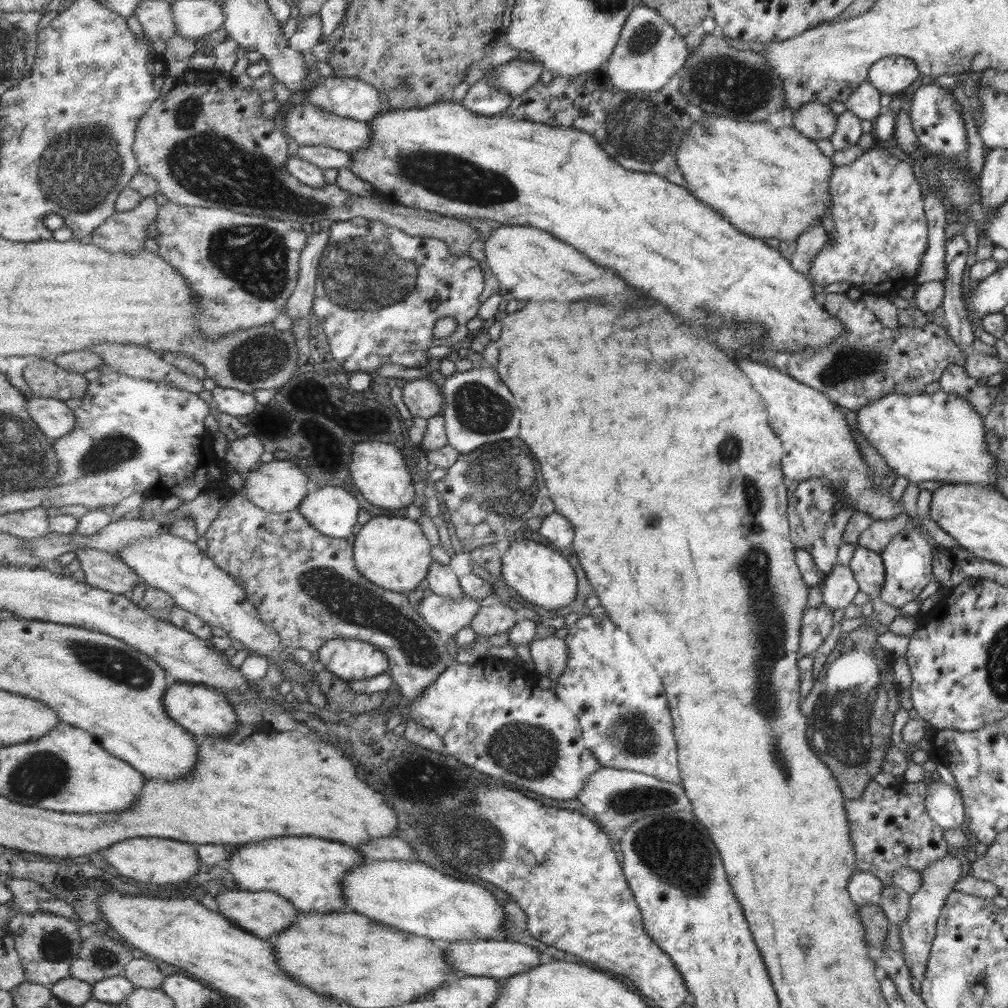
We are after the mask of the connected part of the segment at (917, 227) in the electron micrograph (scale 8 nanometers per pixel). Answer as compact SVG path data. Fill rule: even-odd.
M874 146L847 165L833 165L829 179L829 211L833 218L833 243L826 242L811 261L807 277L813 284L824 287L837 282L849 282L862 294L898 294L900 288L913 284L918 266L928 243L928 228L922 207L919 185L911 166Z

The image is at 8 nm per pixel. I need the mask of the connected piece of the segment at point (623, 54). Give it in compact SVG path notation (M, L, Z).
M640 5L627 19L619 44L614 48L614 54L603 74L608 75L619 90L657 92L686 67L687 60L691 58L690 52L686 37L683 37L659 10Z

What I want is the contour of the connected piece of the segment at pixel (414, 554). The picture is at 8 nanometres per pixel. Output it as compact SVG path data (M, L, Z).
M376 516L362 526L356 535L355 562L358 571L373 584L387 590L409 593L430 574L431 542L421 526L409 518Z

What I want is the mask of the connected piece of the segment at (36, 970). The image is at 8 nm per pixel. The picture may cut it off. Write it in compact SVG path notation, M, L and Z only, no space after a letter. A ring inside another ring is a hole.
M17 911L7 929L14 936L22 966L29 981L53 989L59 981L71 977L71 965L79 957L84 938L79 934L79 925L70 918L48 912L24 913Z

